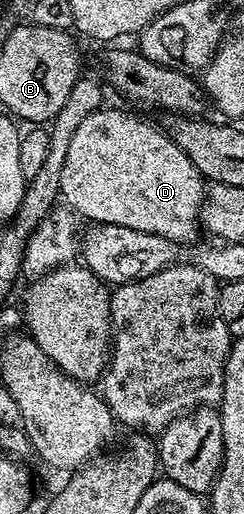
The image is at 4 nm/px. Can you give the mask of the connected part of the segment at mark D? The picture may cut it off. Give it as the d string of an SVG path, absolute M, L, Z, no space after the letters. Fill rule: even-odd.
M100 109L89 113L73 141L69 141L69 153L65 153L65 169L61 169L62 202L76 216L98 225L125 225L141 233L153 233L157 237L171 239L180 245L191 245L201 235L201 216L205 198L205 180L191 159L167 136L166 130L154 127L127 111Z

